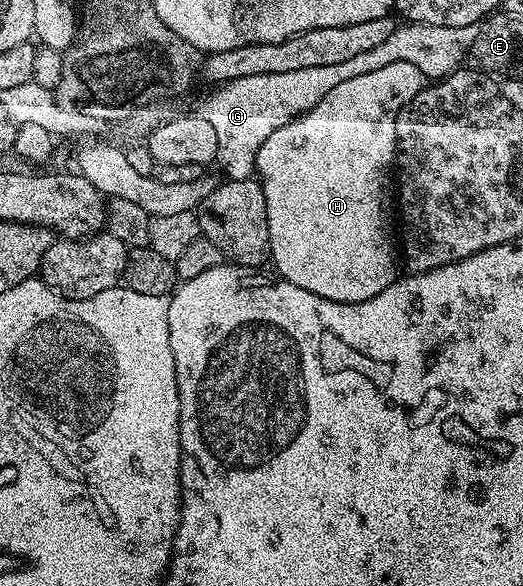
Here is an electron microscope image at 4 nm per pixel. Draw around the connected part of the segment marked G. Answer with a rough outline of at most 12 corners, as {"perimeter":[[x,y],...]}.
{"perimeter":[[407,22],[334,66],[256,74],[197,108],[217,168],[252,179],[273,130],[333,86],[413,62],[428,81],[466,61],[479,24]]}

